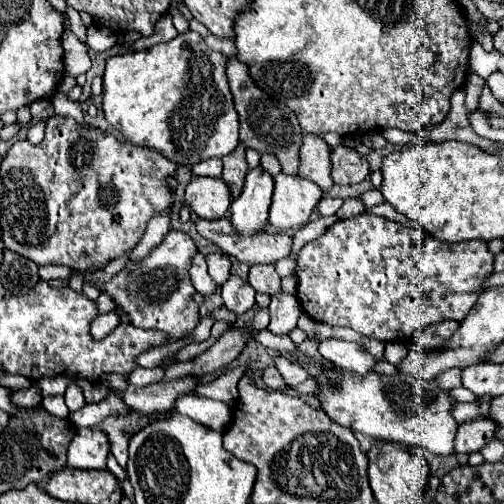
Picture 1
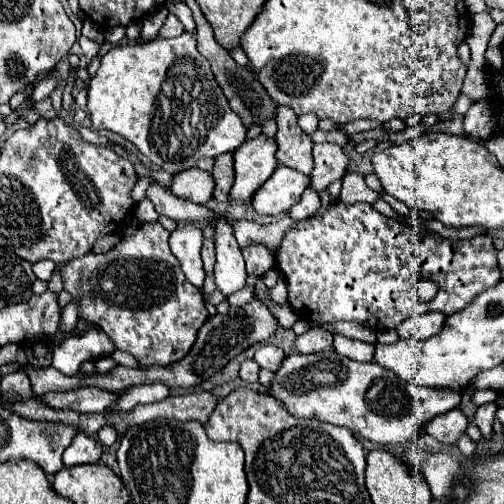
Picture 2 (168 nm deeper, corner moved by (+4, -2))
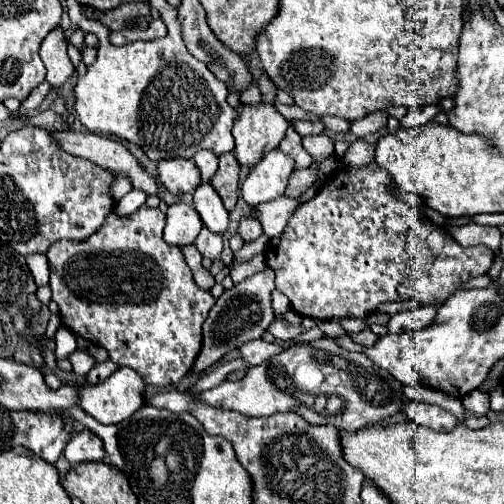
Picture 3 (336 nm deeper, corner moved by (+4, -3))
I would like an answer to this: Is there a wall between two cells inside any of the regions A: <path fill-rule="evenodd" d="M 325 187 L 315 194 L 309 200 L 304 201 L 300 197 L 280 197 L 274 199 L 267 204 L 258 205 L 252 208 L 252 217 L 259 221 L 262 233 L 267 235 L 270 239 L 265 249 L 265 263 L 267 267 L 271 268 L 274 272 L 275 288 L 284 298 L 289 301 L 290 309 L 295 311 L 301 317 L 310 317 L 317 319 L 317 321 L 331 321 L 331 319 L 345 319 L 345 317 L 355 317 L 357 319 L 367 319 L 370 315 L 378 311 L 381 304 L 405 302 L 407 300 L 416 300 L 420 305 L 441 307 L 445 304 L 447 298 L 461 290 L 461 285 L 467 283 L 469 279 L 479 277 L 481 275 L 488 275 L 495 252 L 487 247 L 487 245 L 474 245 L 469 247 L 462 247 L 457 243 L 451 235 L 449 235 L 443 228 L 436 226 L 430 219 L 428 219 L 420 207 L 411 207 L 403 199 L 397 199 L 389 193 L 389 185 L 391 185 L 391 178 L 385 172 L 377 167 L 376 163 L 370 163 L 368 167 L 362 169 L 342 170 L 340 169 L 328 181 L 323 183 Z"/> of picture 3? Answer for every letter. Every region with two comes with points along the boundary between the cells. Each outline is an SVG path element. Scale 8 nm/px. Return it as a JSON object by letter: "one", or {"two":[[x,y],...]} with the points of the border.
{"A":{"two":[[304,201],[289,218],[282,231],[270,240]]}}

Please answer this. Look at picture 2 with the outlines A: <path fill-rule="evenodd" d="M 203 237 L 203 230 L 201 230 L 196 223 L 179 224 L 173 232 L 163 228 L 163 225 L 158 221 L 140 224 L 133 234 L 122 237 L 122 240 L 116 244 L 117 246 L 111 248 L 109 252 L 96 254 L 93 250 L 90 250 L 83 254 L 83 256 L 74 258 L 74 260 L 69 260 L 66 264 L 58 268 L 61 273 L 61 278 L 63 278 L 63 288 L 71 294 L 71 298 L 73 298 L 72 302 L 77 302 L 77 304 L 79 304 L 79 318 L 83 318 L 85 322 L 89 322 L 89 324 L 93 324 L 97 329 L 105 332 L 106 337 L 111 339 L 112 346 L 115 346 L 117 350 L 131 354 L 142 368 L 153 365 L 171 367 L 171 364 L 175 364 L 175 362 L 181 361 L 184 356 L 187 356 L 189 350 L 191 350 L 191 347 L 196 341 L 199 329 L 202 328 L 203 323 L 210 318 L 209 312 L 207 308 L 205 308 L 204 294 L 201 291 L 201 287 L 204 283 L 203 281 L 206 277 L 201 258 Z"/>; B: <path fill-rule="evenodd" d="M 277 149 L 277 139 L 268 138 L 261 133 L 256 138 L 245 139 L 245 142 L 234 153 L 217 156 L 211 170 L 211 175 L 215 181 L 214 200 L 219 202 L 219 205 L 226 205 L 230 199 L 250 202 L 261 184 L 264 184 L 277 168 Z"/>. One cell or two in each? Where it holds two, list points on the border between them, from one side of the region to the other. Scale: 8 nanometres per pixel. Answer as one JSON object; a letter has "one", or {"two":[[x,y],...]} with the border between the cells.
{"A":{"two":[[170,232],[168,238],[170,252],[179,262],[180,270],[185,277],[200,289]]},"B":{"two":[[233,153],[234,175],[233,183],[229,190],[230,198]]}}

